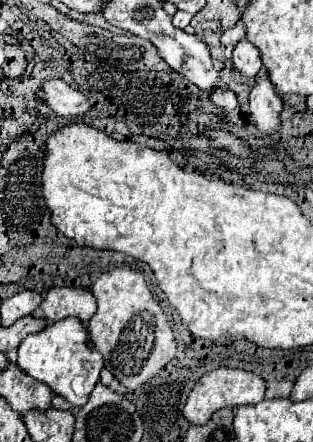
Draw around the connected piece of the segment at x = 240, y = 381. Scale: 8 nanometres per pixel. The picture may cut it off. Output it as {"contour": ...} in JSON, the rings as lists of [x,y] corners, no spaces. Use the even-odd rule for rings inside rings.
{"contour":[[[220,367],[200,377],[200,381],[194,385],[194,389],[188,395],[188,401],[184,405],[184,417],[192,425],[204,425],[214,411],[222,407],[238,407],[238,405],[254,405],[264,399],[266,381],[260,375],[254,375],[244,369],[232,369],[232,367]]]}

